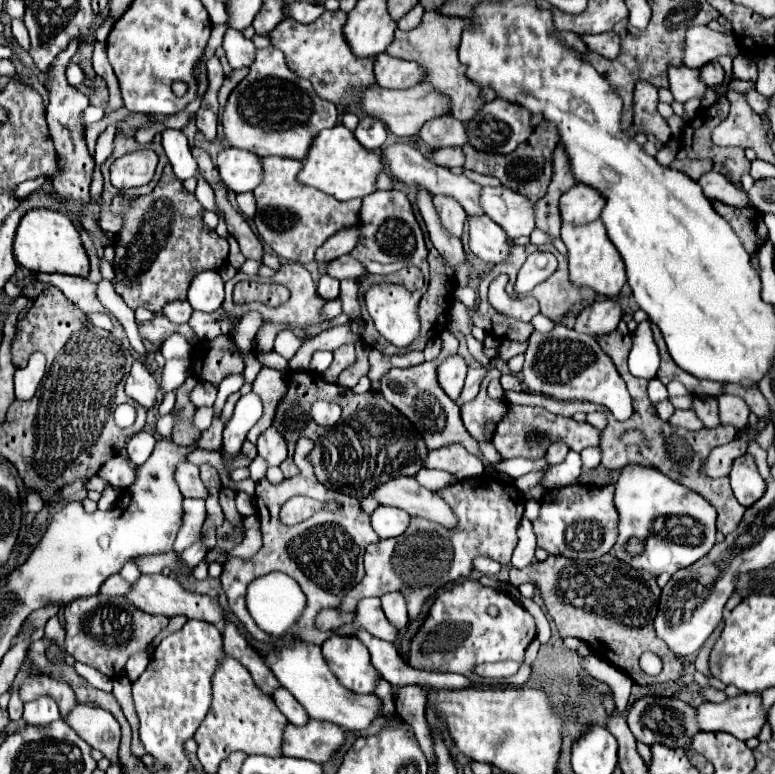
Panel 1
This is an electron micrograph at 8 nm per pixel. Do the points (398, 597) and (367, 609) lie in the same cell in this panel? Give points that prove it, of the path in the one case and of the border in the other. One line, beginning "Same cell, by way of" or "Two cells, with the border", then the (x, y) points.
Two cells, with the border (381, 597), (381, 607), (384, 611), (384, 614), (386, 615), (386, 618), (388, 618), (388, 620), (392, 624), (395, 624), (396, 628), (400, 629)

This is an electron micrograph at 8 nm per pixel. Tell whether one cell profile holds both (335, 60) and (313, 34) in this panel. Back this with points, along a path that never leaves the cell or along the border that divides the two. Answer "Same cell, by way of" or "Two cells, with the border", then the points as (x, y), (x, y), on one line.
Same cell, by way of (316, 53)

